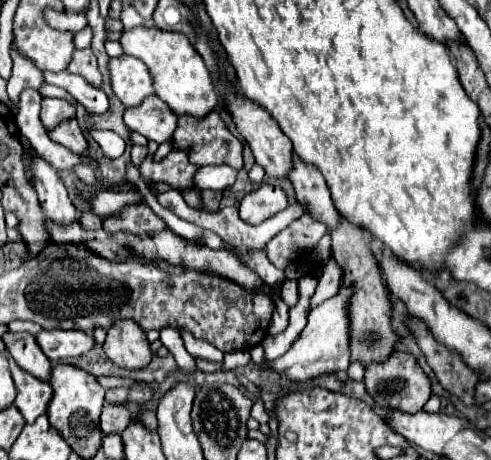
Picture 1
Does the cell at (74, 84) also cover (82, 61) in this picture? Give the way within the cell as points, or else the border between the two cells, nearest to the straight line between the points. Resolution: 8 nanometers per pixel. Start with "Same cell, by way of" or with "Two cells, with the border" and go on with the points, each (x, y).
Two cells, with the border (67, 70), (68, 73), (83, 77), (92, 87), (100, 88)

